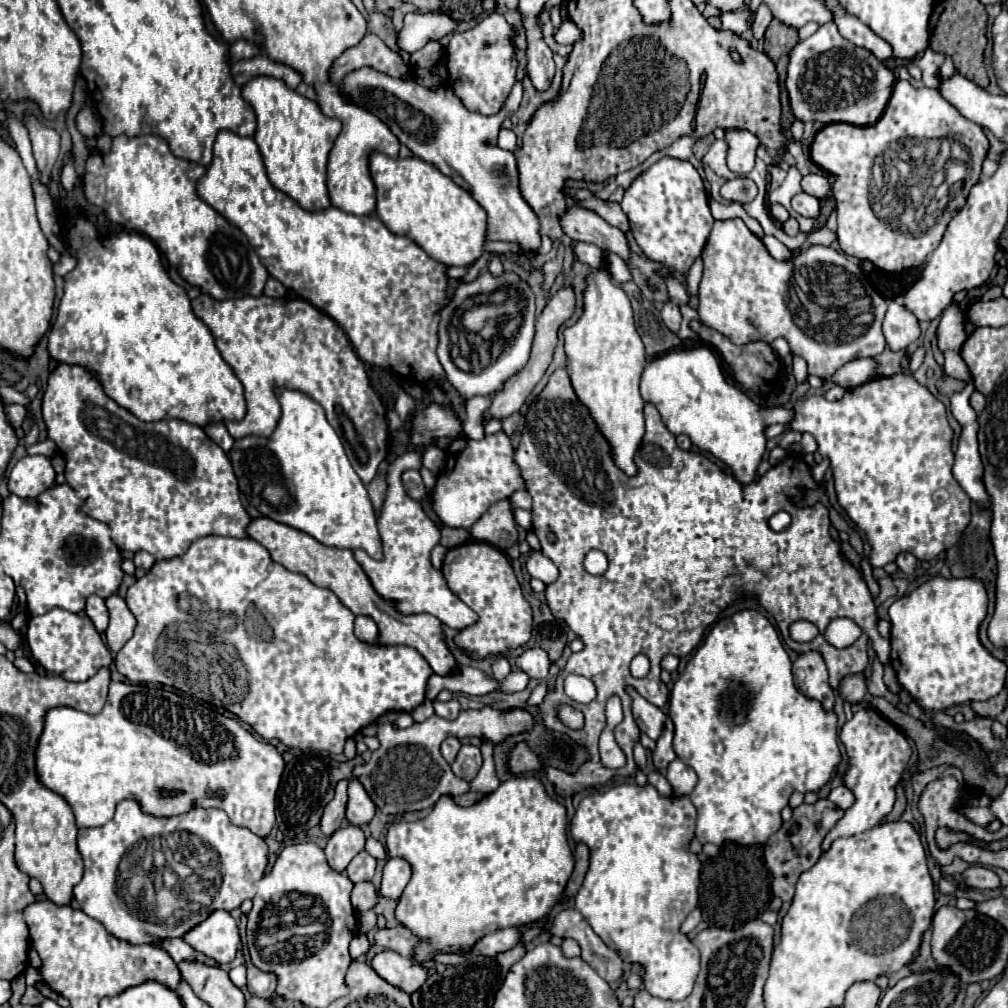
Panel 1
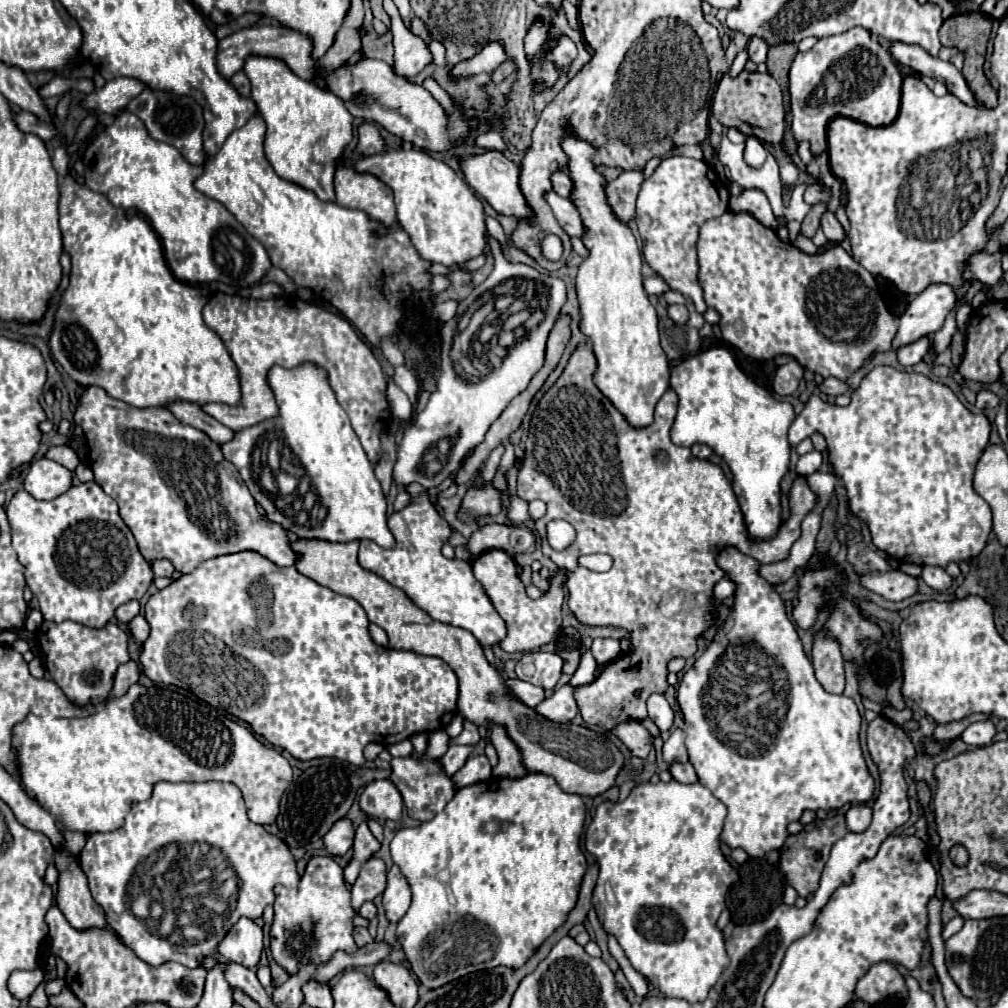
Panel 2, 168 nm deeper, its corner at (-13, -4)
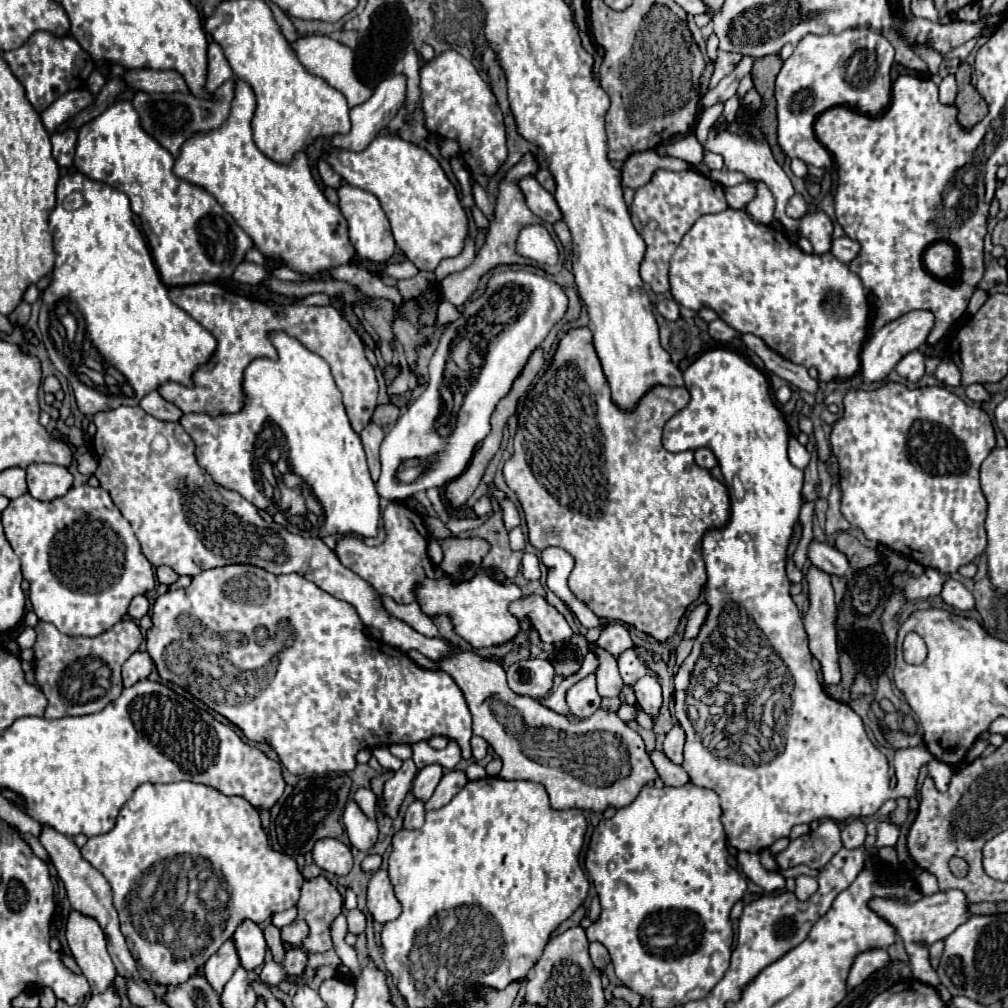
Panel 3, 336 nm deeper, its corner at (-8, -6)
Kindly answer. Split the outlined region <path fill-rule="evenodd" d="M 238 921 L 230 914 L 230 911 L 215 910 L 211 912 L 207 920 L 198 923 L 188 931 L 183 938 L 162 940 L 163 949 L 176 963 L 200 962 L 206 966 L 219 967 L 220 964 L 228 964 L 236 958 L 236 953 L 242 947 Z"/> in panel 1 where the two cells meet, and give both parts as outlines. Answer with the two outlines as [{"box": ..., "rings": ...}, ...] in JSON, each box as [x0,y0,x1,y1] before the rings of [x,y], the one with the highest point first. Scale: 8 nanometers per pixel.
[{"box":[183,910,242,965],"rings":[[[215,910],[207,920],[188,931],[183,940],[194,950],[223,965],[232,962],[242,947],[238,929],[238,921],[231,916],[230,911]]]},{"box":[162,938,219,967],"rings":[[[183,938],[164,939],[162,940],[163,949],[176,963],[180,962],[200,962],[206,966],[219,967],[218,961],[207,957],[202,952],[194,950],[193,946],[189,946]]]}]

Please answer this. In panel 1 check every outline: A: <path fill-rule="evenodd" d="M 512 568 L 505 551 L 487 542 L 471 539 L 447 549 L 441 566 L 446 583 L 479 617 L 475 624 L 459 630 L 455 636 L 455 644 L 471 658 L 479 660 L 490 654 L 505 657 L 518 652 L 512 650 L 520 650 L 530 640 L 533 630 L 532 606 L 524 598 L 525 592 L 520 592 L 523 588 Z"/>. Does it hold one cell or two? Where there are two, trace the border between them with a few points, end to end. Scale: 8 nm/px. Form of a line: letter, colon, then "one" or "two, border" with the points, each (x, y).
A: one

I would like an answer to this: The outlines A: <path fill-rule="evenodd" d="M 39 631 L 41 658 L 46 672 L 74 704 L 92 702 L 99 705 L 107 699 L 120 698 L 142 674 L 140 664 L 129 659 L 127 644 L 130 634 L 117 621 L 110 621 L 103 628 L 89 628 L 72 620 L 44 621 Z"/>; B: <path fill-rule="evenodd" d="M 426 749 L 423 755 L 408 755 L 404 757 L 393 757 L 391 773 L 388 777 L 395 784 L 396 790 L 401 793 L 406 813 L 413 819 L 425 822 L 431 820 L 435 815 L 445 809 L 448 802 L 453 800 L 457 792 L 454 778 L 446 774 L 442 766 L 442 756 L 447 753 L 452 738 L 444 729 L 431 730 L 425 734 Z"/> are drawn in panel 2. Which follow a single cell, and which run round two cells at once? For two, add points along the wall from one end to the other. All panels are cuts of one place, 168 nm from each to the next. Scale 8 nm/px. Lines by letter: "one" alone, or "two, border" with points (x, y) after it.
A: two, border (129, 661), (121, 663), (115, 670), (110, 690), (107, 694), (108, 698)
B: one

